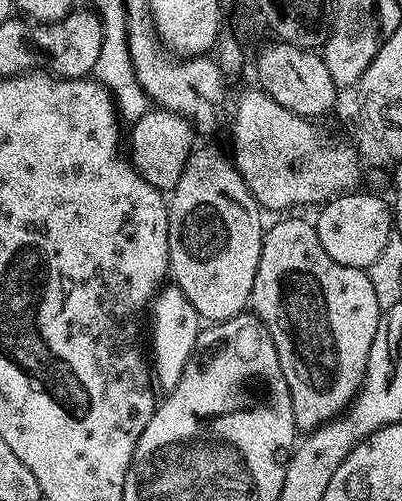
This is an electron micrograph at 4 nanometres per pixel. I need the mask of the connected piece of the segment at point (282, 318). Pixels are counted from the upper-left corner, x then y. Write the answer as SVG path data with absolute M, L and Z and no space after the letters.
M286 215L283 221L267 228L262 234L260 263L254 286L250 292L253 312L266 324L268 335L280 359L282 378L288 383L292 401L292 415L299 430L309 431L345 413L354 396L362 388L368 367L368 351L376 339L378 324L382 322L382 304L372 291L372 279L365 269L344 267L324 251L313 220Z

